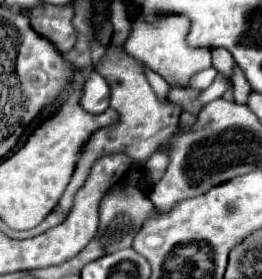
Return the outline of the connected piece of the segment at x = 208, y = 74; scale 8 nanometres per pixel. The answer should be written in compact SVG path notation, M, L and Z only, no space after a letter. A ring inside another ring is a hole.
M213 68L201 70L199 74L193 74L193 76L191 76L191 80L189 80L189 88L193 88L193 90L205 90L205 88L213 82L215 76L217 76L217 72L215 72Z

